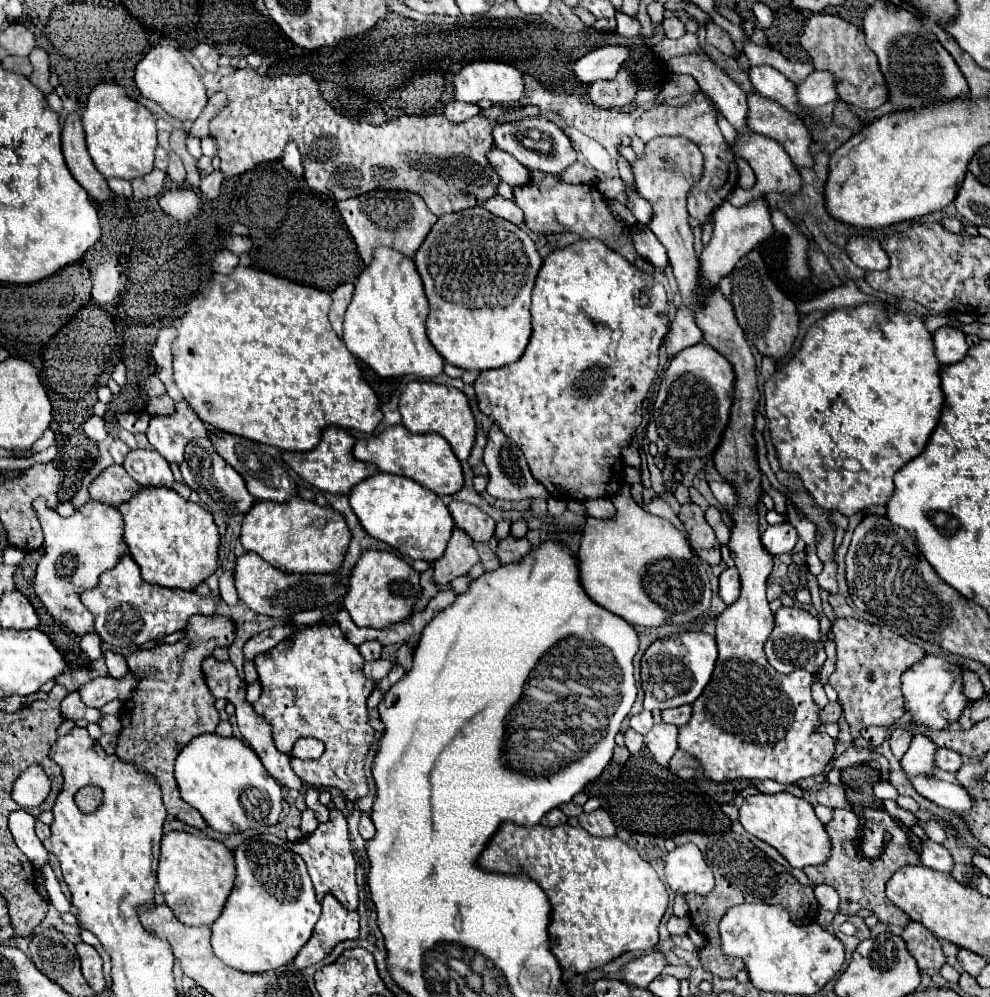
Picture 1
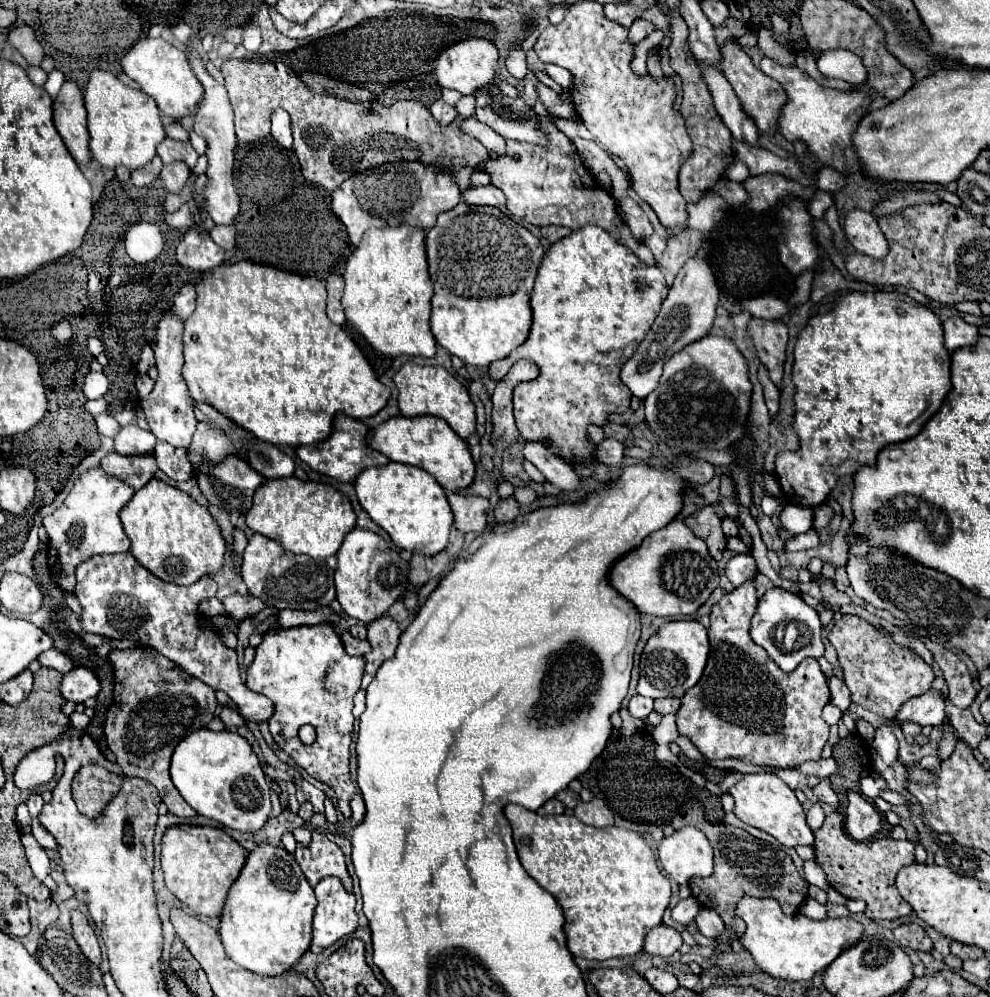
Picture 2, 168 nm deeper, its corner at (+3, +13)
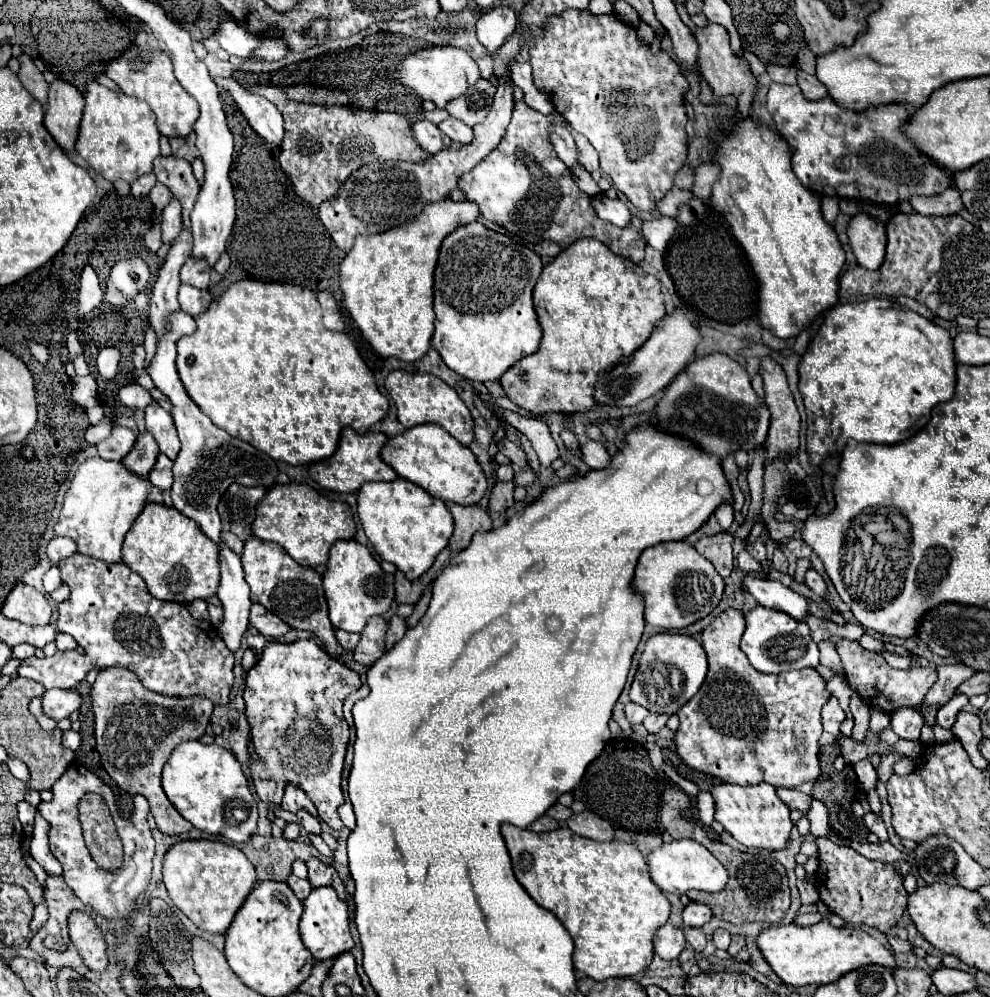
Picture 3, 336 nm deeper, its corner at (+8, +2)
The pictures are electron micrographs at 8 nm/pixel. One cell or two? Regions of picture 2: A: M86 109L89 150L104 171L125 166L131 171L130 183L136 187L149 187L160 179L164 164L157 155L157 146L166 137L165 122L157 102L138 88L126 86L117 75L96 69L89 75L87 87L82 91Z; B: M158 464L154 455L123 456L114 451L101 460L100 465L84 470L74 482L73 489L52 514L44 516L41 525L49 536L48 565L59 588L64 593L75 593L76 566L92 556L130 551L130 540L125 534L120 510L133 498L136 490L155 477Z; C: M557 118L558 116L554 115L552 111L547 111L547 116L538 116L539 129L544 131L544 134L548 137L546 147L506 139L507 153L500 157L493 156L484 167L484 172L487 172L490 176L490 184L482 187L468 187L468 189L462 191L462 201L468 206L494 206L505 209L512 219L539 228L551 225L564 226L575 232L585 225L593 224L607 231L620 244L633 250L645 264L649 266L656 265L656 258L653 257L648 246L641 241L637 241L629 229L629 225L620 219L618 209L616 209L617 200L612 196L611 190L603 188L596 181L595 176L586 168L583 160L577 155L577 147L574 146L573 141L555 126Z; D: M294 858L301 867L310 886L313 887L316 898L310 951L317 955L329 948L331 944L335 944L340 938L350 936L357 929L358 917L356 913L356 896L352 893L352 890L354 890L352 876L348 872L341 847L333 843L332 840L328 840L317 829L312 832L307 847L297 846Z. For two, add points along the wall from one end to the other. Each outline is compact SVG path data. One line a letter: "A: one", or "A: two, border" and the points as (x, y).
A: two, border (156, 155), (146, 164), (131, 171)
B: two, border (100, 464), (108, 473), (116, 475), (135, 491)
C: two, border (490, 183), (504, 195), (503, 206), (505, 208)
D: two, border (313, 887), (326, 875), (334, 875), (351, 893)

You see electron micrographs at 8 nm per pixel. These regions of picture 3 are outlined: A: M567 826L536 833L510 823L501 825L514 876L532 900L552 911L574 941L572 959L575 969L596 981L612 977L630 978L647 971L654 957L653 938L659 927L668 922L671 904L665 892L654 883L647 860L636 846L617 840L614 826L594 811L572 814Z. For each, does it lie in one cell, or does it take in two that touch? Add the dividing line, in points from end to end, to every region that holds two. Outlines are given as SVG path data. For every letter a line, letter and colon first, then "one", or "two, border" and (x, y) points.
A: two, border (566, 826), (575, 834), (586, 836), (596, 841), (608, 841), (615, 838)

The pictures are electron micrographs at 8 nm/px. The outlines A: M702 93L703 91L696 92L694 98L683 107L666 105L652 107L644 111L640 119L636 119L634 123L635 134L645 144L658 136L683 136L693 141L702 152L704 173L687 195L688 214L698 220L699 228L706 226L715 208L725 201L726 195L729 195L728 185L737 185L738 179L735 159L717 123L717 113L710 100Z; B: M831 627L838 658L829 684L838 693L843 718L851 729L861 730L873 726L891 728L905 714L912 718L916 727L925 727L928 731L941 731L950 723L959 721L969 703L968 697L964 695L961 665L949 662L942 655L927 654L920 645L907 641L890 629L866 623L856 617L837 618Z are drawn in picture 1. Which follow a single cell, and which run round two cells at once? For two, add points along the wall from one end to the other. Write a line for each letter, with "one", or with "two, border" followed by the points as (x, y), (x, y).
A: one
B: two, border (925, 653), (921, 659), (914, 662), (899, 677), (905, 713)

